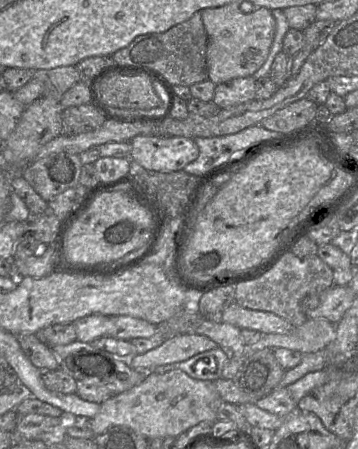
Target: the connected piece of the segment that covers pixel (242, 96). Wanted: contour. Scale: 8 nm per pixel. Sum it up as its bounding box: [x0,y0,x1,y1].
[212,77,256,109]

